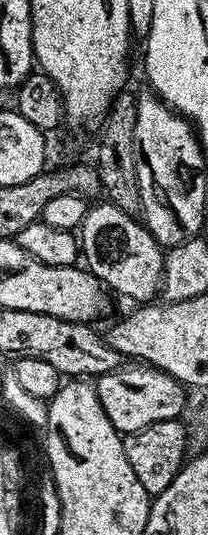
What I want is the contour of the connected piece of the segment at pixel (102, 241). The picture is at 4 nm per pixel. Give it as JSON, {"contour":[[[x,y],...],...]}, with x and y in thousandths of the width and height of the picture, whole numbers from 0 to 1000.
{"contour":[[[471,378],[428,387],[399,419],[375,432],[375,452],[409,499],[524,542],[644,561],[654,568],[726,566],[764,548],[774,508],[788,497],[779,464],[740,449],[678,413],[639,402],[596,398],[558,383],[524,378]]]}

